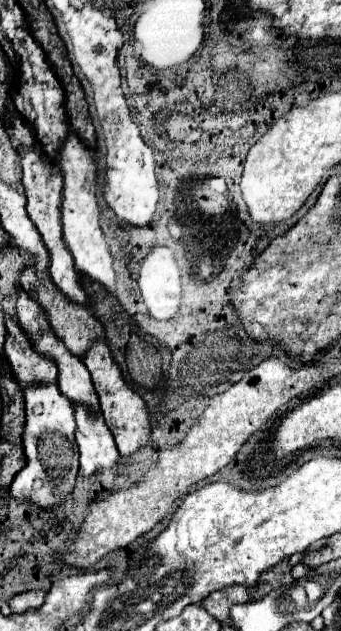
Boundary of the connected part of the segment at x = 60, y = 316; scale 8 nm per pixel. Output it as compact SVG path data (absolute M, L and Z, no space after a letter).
M27 265L27 267L23 269L23 273L21 273L21 287L25 289L25 293L27 293L31 299L35 299L35 301L43 307L43 311L45 311L45 315L47 315L47 319L49 319L49 325L51 325L55 337L61 339L61 341L65 343L65 347L67 347L73 355L83 357L83 355L87 353L89 345L93 345L95 341L103 341L103 339L105 339L103 325L99 323L99 319L97 319L93 313L89 313L87 307L79 307L79 305L71 303L67 297L63 297L63 293L59 293L59 289L57 289L49 279L47 279L47 281L41 281L41 279L33 273L33 269L31 269L29 265Z

